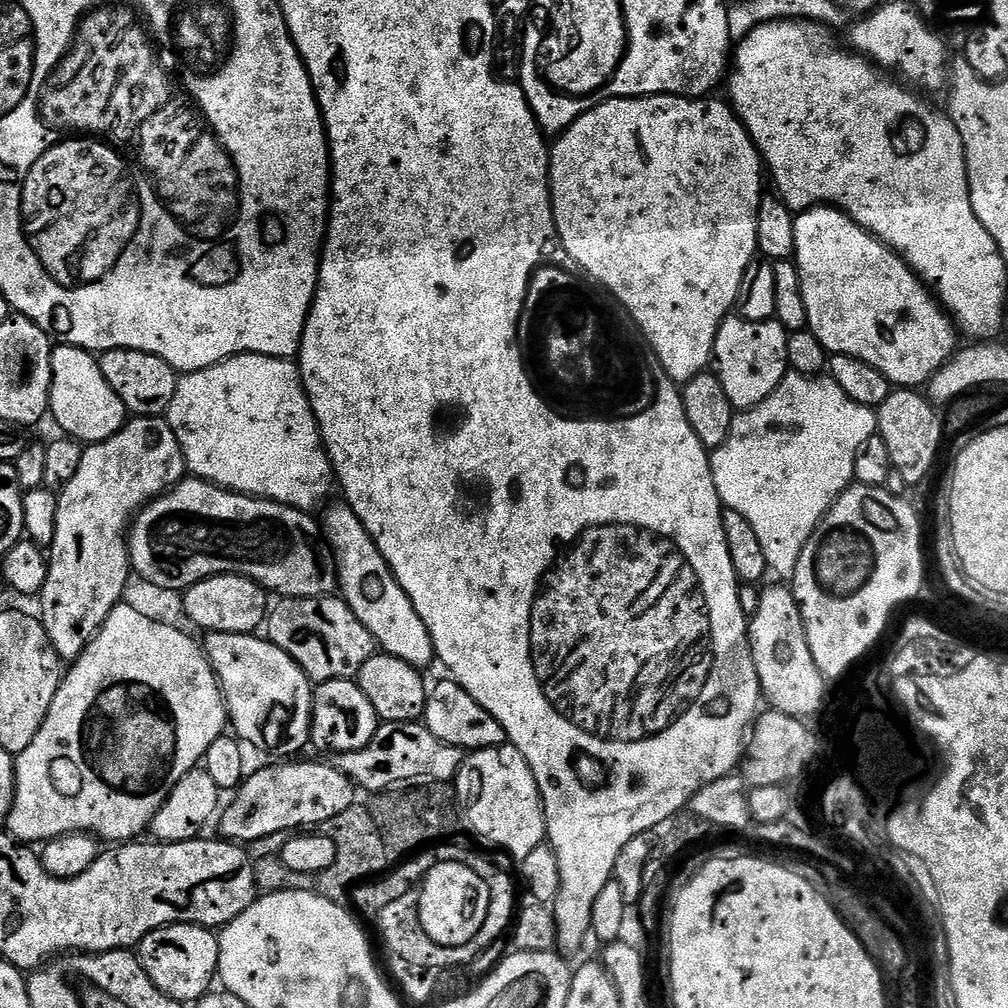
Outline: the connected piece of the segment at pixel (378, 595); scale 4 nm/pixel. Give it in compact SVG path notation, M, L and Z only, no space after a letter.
M339 503L322 519L322 536L336 565L339 595L387 655L396 656L411 668L424 670L428 663L436 660L436 651L422 618L418 618L410 598L394 578L386 558L382 558L354 510L347 503Z

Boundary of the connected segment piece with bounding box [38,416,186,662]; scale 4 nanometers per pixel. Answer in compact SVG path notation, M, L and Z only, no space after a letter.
M132 416L128 423L122 426L122 430L118 430L118 434L114 434L110 438L106 438L97 444L89 444L84 448L82 463L78 466L78 474L74 474L74 478L70 478L68 485L61 488L58 493L58 518L56 519L56 529L54 530L54 542L50 549L52 557L48 561L46 586L40 591L38 597L38 603L40 603L38 619L40 623L44 625L44 629L48 631L50 642L54 646L56 653L59 654L61 661L75 662L86 650L88 643L96 637L96 631L106 622L110 610L114 610L114 606L125 599L124 587L128 584L128 576L130 577L128 534L136 513L139 512L145 504L151 504L157 496L164 495L169 488L180 483L181 480L185 479L185 476L186 465L184 462L184 455L182 454L182 446L178 442L174 430L169 426L164 416Z

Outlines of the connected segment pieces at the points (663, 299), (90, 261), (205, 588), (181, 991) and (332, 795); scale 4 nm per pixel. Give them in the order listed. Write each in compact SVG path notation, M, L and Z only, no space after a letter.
M638 96L635 98L621 98L619 100L608 100L605 104L599 104L598 107L590 109L586 114L578 117L573 124L569 126L565 132L559 133L555 137L556 145L553 143L550 148L550 163L548 166L548 175L550 177L550 191L552 193L552 213L554 214L554 222L556 223L556 235L558 243L570 258L574 258L574 262L578 262L578 266L582 266L582 270L589 277L591 275L597 280L599 287L605 292L611 292L615 296L618 303L624 307L627 312L634 318L634 322L639 326L640 333L648 339L648 344L652 347L652 353L660 359L660 365L664 367L664 373L677 385L682 386L690 378L697 376L699 372L705 371L713 363L712 351L714 350L714 342L718 330L722 326L722 322L727 320L730 313L735 309L736 299L738 298L738 286L742 286L742 274L746 274L746 266L750 266L752 260L757 259L758 249L758 210L760 209L760 201L762 199L762 191L760 192L760 168L762 172L762 161L760 152L756 149L756 143L752 141L752 136L744 128L744 124L737 116L735 108L731 103L720 100L712 100L716 98L693 98L690 96Z
M44 127L44 148L40 148L40 156L28 164L28 172L20 176L20 192L16 192L16 232L20 232L24 248L32 252L32 260L40 264L44 280L48 280L52 288L60 288L60 292L84 292L84 288L104 284L104 280L120 268L120 260L128 256L128 248L136 244L136 236L140 236L140 228L144 228L144 188L149 181L143 175L135 176L131 166L103 139L69 138Z
M212 576L209 580L199 580L183 593L182 599L189 622L204 628L205 633L255 633L270 611L269 593L245 576Z
M168 924L165 928L154 930L146 934L146 938L138 946L138 959L140 965L146 970L146 974L158 986L158 990L165 992L171 1000L181 1002L195 1002L205 995L213 987L214 977L218 972L218 954L220 942L215 931L200 928L197 924Z
M300 760L297 764L260 768L235 789L233 800L223 805L218 816L219 835L229 842L247 846L270 834L316 830L319 824L328 824L335 816L342 815L356 795L358 792L352 779L336 769L332 762L315 764L312 760Z

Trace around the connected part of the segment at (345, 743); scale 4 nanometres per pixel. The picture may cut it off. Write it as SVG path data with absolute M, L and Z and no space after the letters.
M355 679L325 680L315 685L312 693L312 739L311 747L325 748L331 754L357 752L362 750L374 738L376 729L382 721L376 715L370 698L362 694Z

